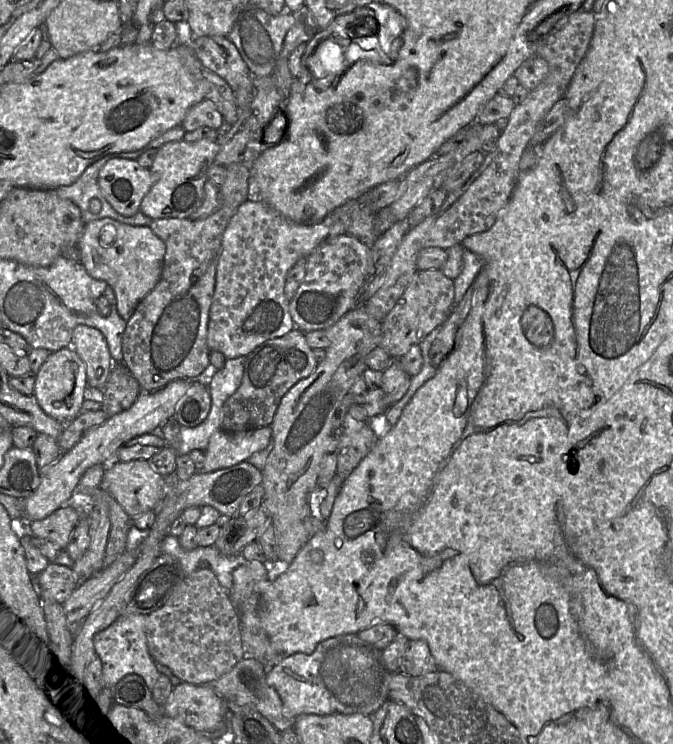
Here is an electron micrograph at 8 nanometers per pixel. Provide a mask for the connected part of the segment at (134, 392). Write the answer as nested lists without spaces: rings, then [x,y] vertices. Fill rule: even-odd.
[[[114,363],[103,387],[101,409],[108,418],[127,410],[141,393],[138,381],[123,363]]]

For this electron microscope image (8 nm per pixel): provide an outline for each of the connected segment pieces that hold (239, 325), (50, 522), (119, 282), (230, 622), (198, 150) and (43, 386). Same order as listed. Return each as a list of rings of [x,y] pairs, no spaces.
[[[250,197],[243,202],[237,209],[236,213],[232,216],[229,223],[227,224],[225,231],[222,236],[222,248],[220,257],[216,269],[215,289],[212,299],[212,304],[209,311],[208,329],[207,329],[207,345],[210,351],[221,352],[226,359],[232,359],[239,356],[247,356],[255,348],[263,344],[264,342],[281,337],[288,333],[290,330],[295,328],[294,322],[291,318],[289,311],[290,300],[284,293],[284,285],[288,271],[294,266],[294,264],[302,259],[308,257],[320,244],[324,241],[333,238],[338,235],[346,233],[346,226],[339,218],[335,215],[327,215],[323,220],[314,224],[303,224],[294,222],[277,210],[266,204],[265,202]]]
[[[65,505],[42,520],[27,522],[27,533],[51,541],[57,550],[65,551],[69,537],[80,516],[69,505]]]
[[[102,218],[85,224],[77,247],[81,252],[81,264],[91,277],[105,281],[113,289],[117,311],[128,321],[137,305],[156,287],[161,278],[166,251],[164,242],[148,226],[127,225],[111,218]]]
[[[211,568],[187,575],[168,601],[147,615],[145,632],[155,662],[166,666],[182,682],[207,685],[243,659],[238,612]]]
[[[211,140],[170,141],[158,148],[149,168],[153,185],[140,204],[140,212],[152,220],[188,218],[202,204],[208,170],[213,165],[219,149],[219,142]]]
[[[71,346],[50,353],[35,375],[34,395],[49,416],[60,423],[66,423],[81,412],[87,386],[85,363]]]

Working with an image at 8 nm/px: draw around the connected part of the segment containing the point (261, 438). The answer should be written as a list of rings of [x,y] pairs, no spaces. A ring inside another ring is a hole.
[[[271,426],[237,433],[218,429],[209,439],[201,472],[209,473],[246,461],[254,453],[265,449],[271,438]]]

